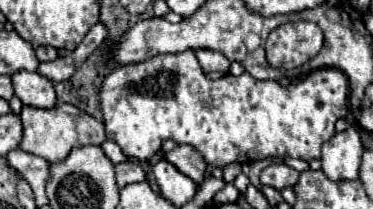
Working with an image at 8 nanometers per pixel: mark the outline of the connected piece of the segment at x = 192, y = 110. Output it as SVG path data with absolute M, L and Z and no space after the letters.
M193 50L177 54L157 54L149 60L117 66L101 84L101 112L107 138L117 142L129 160L149 160L161 150L165 140L191 144L211 168L225 168L231 162L251 162L275 156L313 160L321 156L321 146L335 134L335 122L349 112L349 84L341 70L319 68L301 80L279 86L275 80L257 80L251 74L209 80L201 70Z

